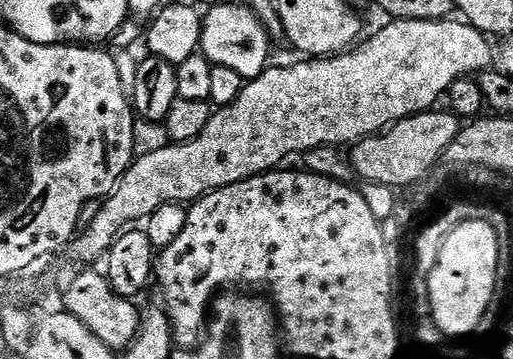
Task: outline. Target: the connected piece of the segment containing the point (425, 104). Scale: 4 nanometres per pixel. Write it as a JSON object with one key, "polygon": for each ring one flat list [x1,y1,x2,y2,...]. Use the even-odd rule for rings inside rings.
{"polygon":[[390,20,379,34,372,35,370,39,367,37,349,52,298,60,302,62,296,63,294,67,271,65,261,76,251,78,243,85,240,96,236,96,232,105,215,109,208,120,208,128,204,128,200,136,191,142,165,144,143,158,142,155,135,157,125,176,118,182,118,187,99,205,103,206,91,220,90,227,86,231,83,229,73,239,72,250,86,264,93,263,90,262,93,258,101,259,109,254,112,244,123,230,149,218,156,208,160,208,160,204,193,203,213,190,281,167,289,154,301,156,319,146,346,148,361,138,387,129,393,123,411,118,413,114,424,114,427,110,435,109,439,105,438,97,441,94,443,97,457,78,477,76,491,69,496,62,496,50,490,47,491,39,487,35,465,20,454,21]]}

